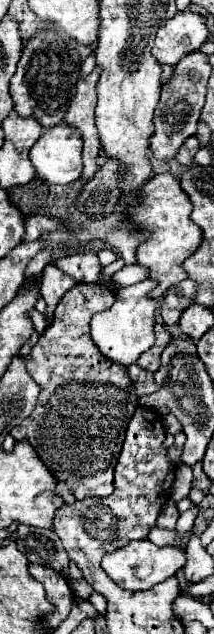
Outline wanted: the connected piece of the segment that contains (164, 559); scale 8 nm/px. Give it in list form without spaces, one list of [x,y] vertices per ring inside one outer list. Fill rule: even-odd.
[[[135,540],[129,542],[127,546],[119,548],[117,552],[111,552],[103,558],[101,566],[103,570],[111,576],[111,580],[115,584],[119,584],[121,588],[127,590],[149,590],[151,586],[167,580],[169,576],[173,576],[179,568],[183,568],[187,562],[187,554],[185,548],[179,544],[173,546],[155,546],[151,540]]]

